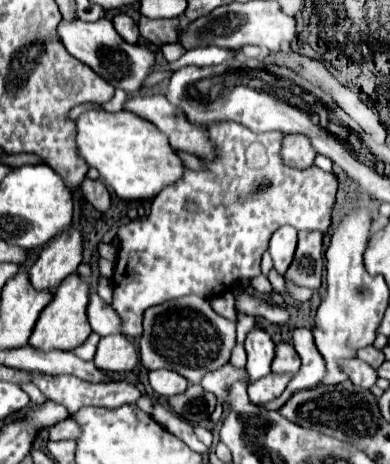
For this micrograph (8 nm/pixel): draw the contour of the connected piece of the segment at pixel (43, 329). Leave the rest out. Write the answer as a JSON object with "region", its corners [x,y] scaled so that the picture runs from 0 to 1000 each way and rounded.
{"region":[[[185,591],[159,603],[159,612],[144,621],[128,655],[103,672],[103,685],[77,720],[72,741],[92,754],[123,759],[123,754],[190,754],[205,746],[236,716],[221,681],[226,659],[226,612],[205,603],[200,591]]]}

